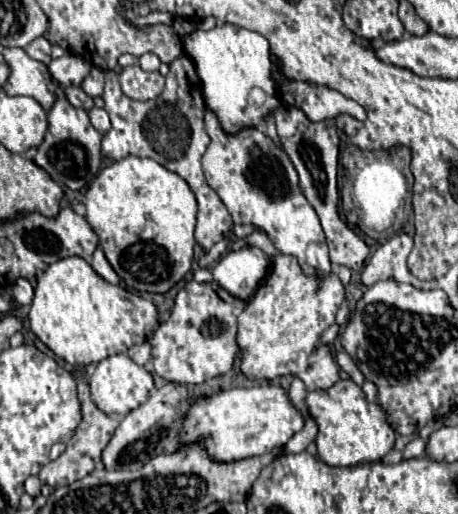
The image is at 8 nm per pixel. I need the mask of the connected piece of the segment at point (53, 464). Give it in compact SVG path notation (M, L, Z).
M76 373L76 379L78 379L78 399L82 403L82 423L78 425L76 433L72 435L72 439L66 443L66 451L56 459L56 461L50 461L48 465L42 467L42 471L38 473L40 481L50 485L50 487L60 487L60 485L70 485L82 477L86 477L90 471L94 471L96 463L100 463L100 453L102 449L108 445L110 437L114 435L116 427L120 425L120 419L118 417L110 417L106 413L102 413L90 399L90 391L88 391L88 383L86 383L86 377L82 373Z

